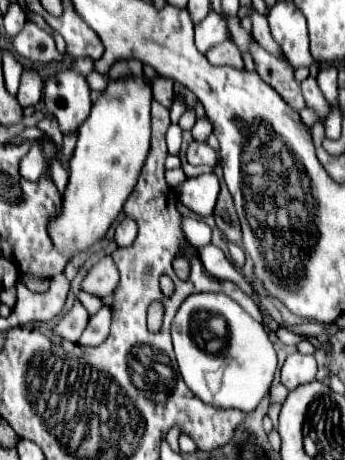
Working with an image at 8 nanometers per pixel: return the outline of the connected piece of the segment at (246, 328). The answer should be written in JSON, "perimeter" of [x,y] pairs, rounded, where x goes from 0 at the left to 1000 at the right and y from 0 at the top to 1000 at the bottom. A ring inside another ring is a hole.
{"perimeter":[[[577,637],[542,646],[496,702],[496,741],[530,828],[588,876],[617,880],[629,889],[693,889],[704,898],[722,898],[780,854],[780,841],[803,807],[803,767],[791,759],[780,724],[762,702],[739,698],[722,680],[704,676],[699,663],[687,663],[658,641]],[[583,676],[652,689],[664,737],[646,767],[612,772],[577,750],[565,750],[554,711],[559,711],[559,689]]]}

